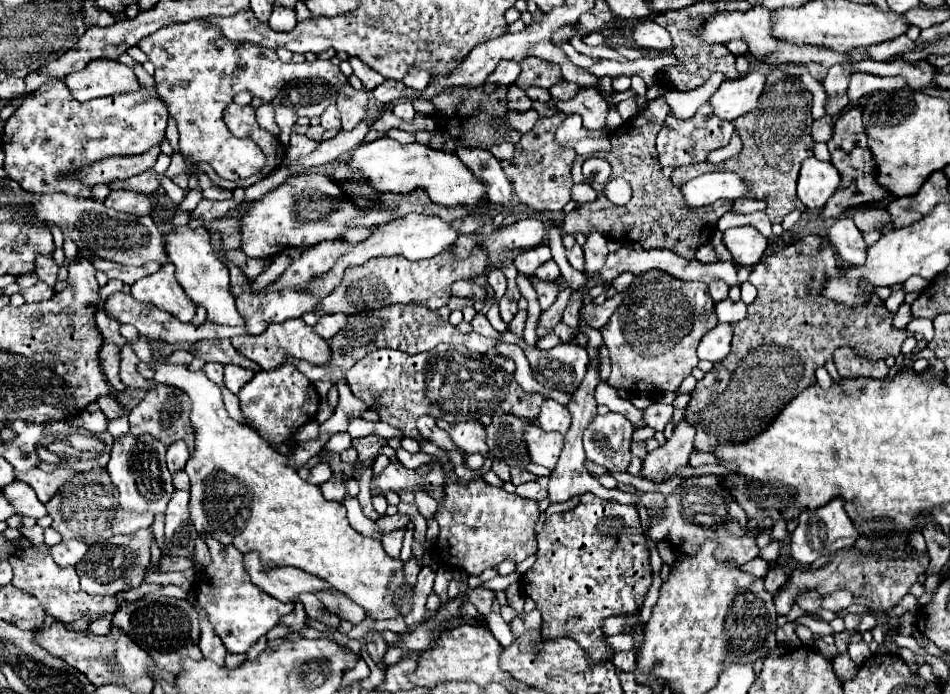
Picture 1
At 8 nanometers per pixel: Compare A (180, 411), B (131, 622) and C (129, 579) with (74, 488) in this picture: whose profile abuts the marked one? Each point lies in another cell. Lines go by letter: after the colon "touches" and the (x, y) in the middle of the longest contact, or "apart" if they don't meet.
A: apart
B: apart
C: touches (140, 529)

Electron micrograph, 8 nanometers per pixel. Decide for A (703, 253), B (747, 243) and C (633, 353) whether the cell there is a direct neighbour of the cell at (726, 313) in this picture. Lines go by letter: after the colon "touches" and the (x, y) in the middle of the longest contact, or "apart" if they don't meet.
A: apart
B: apart
C: touches (715, 312)

